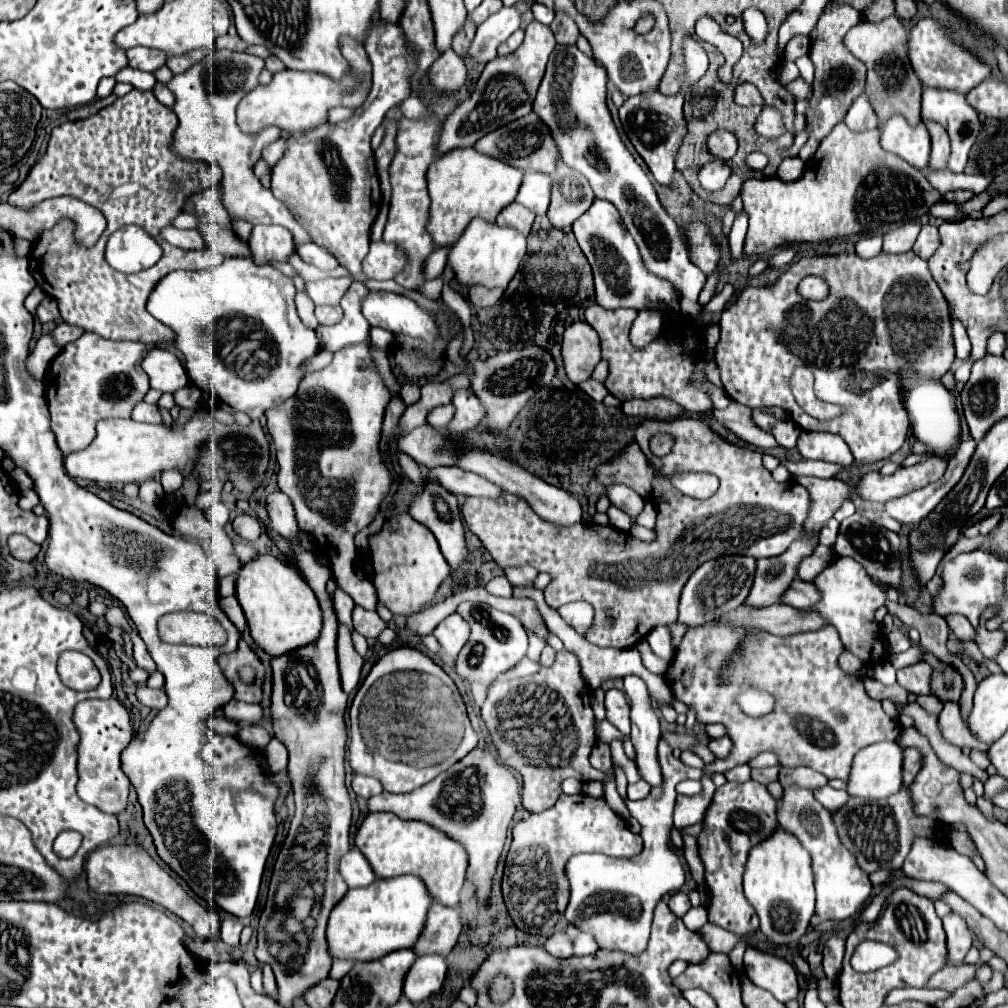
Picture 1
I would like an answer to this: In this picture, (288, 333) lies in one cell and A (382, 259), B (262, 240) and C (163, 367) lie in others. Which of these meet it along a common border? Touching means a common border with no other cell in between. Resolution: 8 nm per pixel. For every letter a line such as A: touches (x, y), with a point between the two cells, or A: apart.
A: apart
B: touches (257, 263)
C: touches (186, 373)

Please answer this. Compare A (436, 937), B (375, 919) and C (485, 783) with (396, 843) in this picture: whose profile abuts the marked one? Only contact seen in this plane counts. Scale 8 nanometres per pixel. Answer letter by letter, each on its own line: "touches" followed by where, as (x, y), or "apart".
A: touches (446, 905)
B: touches (417, 878)
C: touches (434, 827)

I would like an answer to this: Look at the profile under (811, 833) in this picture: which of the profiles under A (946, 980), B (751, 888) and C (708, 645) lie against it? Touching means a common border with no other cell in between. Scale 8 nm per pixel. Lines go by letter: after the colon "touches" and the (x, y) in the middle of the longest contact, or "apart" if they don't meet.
A: apart
B: touches (810, 867)
C: touches (808, 767)

